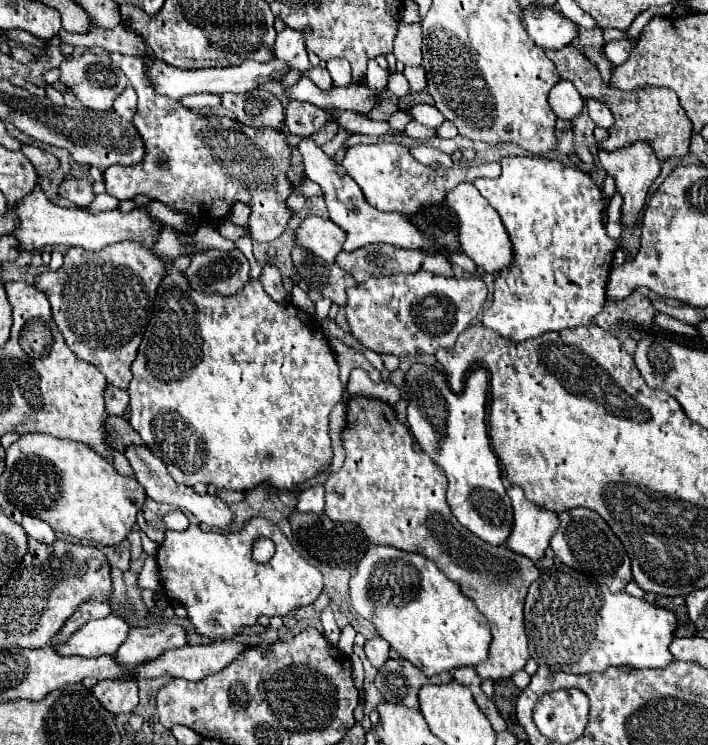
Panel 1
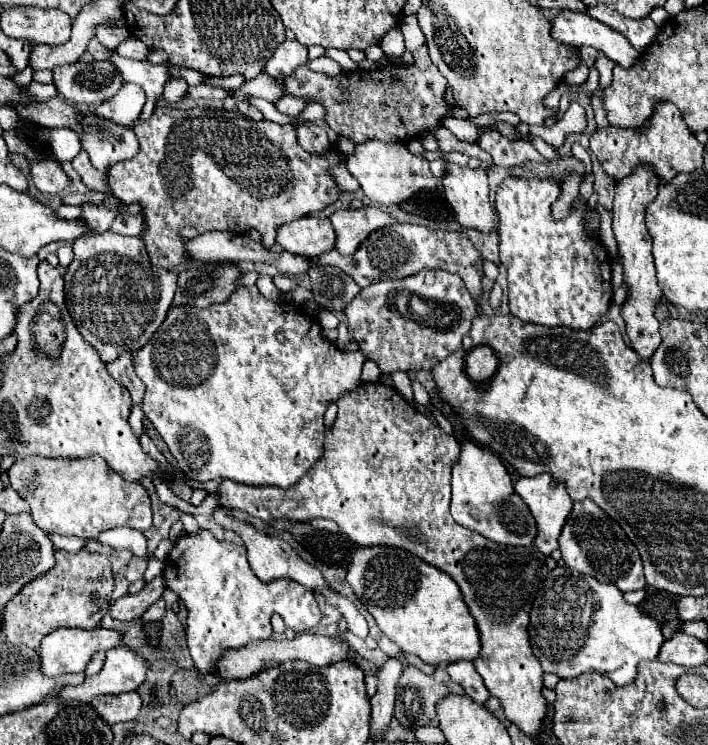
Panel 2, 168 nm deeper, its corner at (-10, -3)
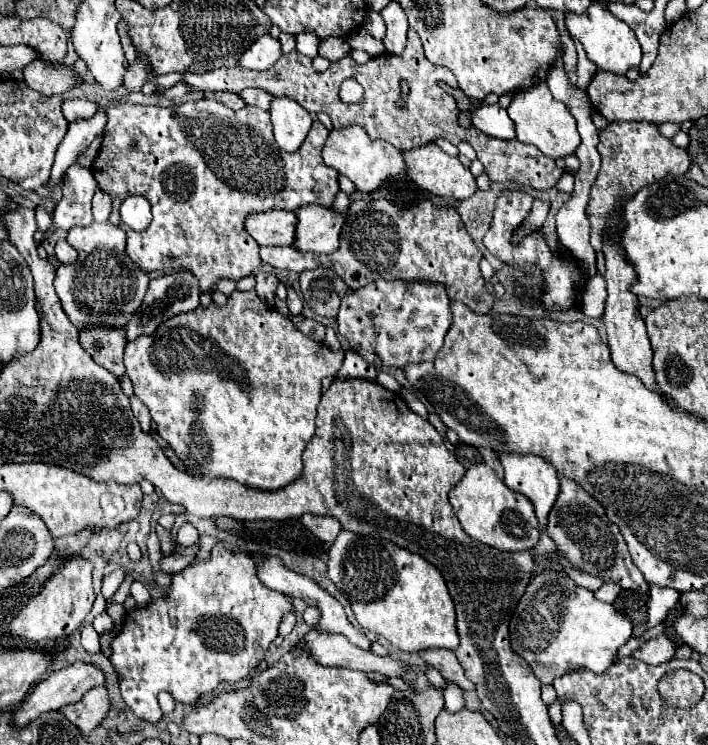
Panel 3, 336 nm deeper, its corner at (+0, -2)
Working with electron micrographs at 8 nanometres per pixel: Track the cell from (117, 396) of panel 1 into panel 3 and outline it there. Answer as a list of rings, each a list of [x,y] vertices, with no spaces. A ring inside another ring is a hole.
[[[92,328],[80,332],[82,348],[106,370],[110,370],[118,380],[126,374],[122,364],[122,352],[126,346],[126,334],[122,328]]]

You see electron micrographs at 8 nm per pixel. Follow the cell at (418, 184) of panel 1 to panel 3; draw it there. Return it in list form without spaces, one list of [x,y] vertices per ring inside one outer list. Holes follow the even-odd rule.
[[[348,126],[342,130],[332,130],[328,136],[328,142],[322,152],[324,164],[338,170],[342,176],[350,178],[354,186],[366,194],[372,194],[382,186],[382,182],[406,174],[406,162],[404,154],[396,150],[392,144],[384,140],[372,140],[360,126]]]

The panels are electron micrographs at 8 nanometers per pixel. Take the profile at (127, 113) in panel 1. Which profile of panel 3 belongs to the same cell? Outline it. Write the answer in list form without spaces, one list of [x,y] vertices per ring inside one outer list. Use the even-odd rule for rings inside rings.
[[[106,110],[96,112],[88,120],[70,122],[68,134],[62,140],[62,144],[58,146],[58,152],[56,152],[56,160],[54,160],[54,166],[52,166],[52,176],[48,180],[48,186],[54,186],[66,174],[66,170],[76,162],[76,156],[82,154],[90,146],[90,142],[104,132],[106,122],[108,122]]]

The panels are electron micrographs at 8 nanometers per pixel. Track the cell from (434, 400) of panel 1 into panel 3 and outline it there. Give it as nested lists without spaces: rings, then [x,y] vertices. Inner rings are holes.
[[[472,464],[462,480],[448,492],[448,500],[464,532],[486,546],[518,552],[530,550],[538,542],[540,532],[538,520],[534,516],[534,506],[526,496],[508,490],[496,472],[486,464]]]

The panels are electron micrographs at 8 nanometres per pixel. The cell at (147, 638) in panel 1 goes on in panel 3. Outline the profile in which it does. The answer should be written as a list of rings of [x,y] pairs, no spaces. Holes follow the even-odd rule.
[[[74,662],[72,666],[68,666],[64,670],[52,672],[48,678],[44,678],[42,682],[38,682],[36,688],[34,688],[34,692],[28,696],[28,700],[14,710],[14,724],[16,726],[26,726],[30,720],[38,718],[42,712],[58,710],[58,708],[68,706],[68,704],[76,704],[82,698],[82,694],[86,694],[88,690],[92,690],[96,686],[106,686],[104,672],[96,664]]]

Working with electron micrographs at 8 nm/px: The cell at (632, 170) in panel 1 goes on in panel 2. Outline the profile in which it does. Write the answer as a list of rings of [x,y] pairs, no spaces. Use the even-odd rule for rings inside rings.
[[[638,167],[634,175],[628,175],[626,179],[620,179],[616,183],[616,197],[614,197],[614,237],[618,241],[618,251],[622,257],[622,269],[624,269],[624,285],[626,285],[626,301],[622,303],[622,319],[626,321],[626,335],[630,339],[632,349],[640,355],[640,359],[650,361],[654,351],[660,345],[660,333],[658,333],[658,321],[654,317],[654,305],[662,299],[662,291],[656,281],[656,271],[654,271],[654,261],[650,253],[650,233],[644,223],[644,213],[646,205],[654,201],[658,185],[662,181],[654,179],[646,167]]]

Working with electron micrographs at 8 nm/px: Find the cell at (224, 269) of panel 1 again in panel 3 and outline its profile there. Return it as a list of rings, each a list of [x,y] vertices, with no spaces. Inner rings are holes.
[[[182,270],[182,272],[164,274],[160,278],[154,278],[150,282],[144,304],[140,306],[140,310],[132,316],[132,320],[126,326],[126,336],[128,336],[128,340],[134,340],[140,334],[152,334],[164,320],[168,320],[180,312],[190,312],[198,304],[200,304],[200,286],[196,282],[196,276],[192,276],[192,272]]]

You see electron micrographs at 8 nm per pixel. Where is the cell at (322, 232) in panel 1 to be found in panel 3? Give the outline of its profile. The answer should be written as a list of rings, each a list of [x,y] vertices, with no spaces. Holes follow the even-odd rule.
[[[286,210],[258,212],[246,218],[246,230],[260,246],[292,246],[296,240],[296,214]]]

